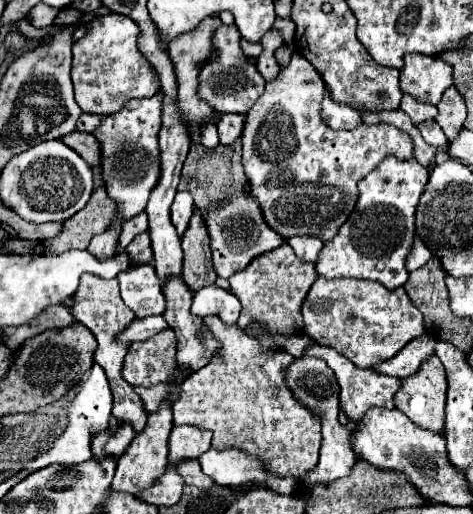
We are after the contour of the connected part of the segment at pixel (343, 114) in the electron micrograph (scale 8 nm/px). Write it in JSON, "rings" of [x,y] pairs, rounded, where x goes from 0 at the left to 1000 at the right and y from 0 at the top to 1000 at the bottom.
{"rings":[[[693,177],[685,181],[681,224],[685,224],[685,235],[693,243],[702,243],[702,251],[748,251],[765,235],[765,228],[753,212],[740,212],[736,204],[719,204],[719,200],[702,196]]]}

